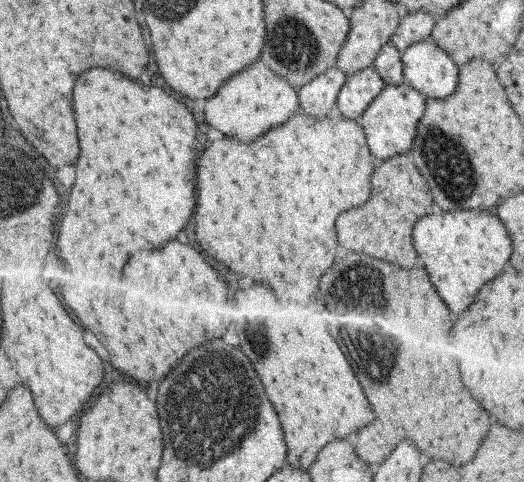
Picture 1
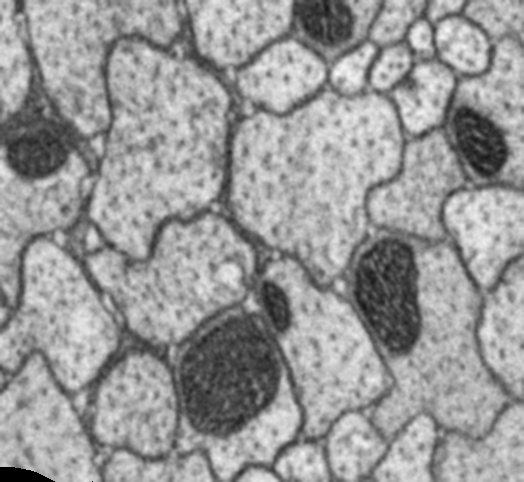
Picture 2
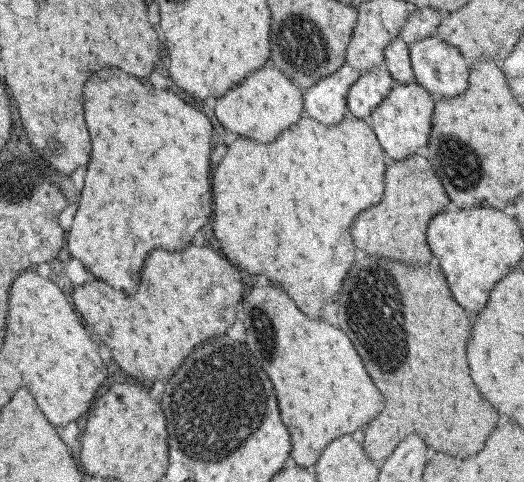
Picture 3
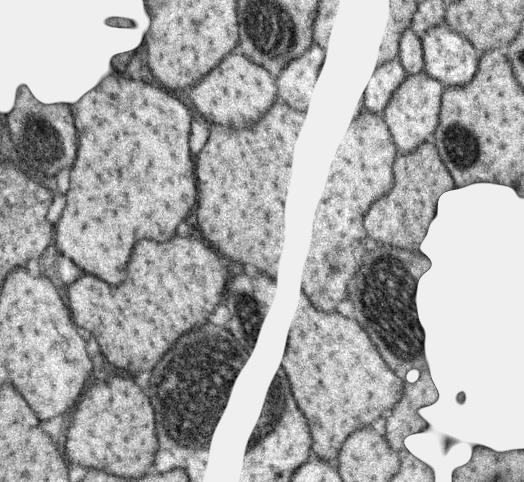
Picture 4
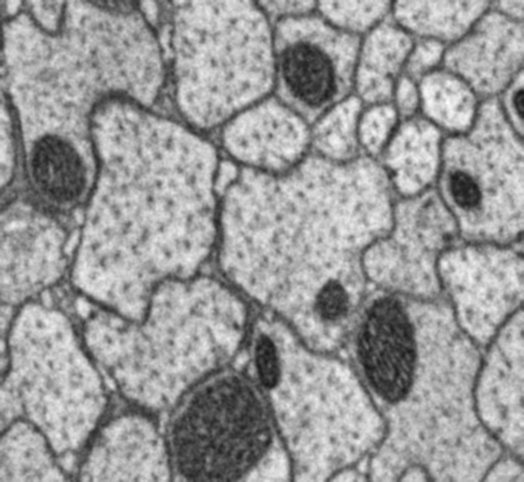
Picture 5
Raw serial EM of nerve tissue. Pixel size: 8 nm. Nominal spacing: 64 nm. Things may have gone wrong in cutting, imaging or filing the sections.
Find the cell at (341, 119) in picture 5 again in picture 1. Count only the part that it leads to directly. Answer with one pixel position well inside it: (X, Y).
(316, 98)

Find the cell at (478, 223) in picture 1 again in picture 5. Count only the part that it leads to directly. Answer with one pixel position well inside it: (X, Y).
(487, 284)

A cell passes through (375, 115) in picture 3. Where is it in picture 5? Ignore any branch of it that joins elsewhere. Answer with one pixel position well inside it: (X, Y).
(412, 157)

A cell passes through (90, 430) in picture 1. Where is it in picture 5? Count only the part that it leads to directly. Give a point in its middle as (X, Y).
(126, 468)

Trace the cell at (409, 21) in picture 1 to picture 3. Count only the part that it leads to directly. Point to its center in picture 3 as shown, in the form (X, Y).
(423, 22)

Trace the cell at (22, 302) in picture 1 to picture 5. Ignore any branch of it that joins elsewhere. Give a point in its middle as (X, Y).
(52, 383)

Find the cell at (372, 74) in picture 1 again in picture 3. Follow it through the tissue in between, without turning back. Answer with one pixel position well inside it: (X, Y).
(364, 96)

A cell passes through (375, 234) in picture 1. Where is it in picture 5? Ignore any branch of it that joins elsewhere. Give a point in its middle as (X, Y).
(423, 227)

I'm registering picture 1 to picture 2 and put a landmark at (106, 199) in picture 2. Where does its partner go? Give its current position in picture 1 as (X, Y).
(77, 239)

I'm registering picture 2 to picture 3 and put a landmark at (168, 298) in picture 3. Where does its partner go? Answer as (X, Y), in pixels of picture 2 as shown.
(185, 275)

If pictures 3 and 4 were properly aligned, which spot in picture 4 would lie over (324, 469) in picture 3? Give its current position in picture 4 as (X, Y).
(342, 453)

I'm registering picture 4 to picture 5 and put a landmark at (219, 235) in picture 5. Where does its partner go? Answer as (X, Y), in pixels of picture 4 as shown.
(200, 202)

